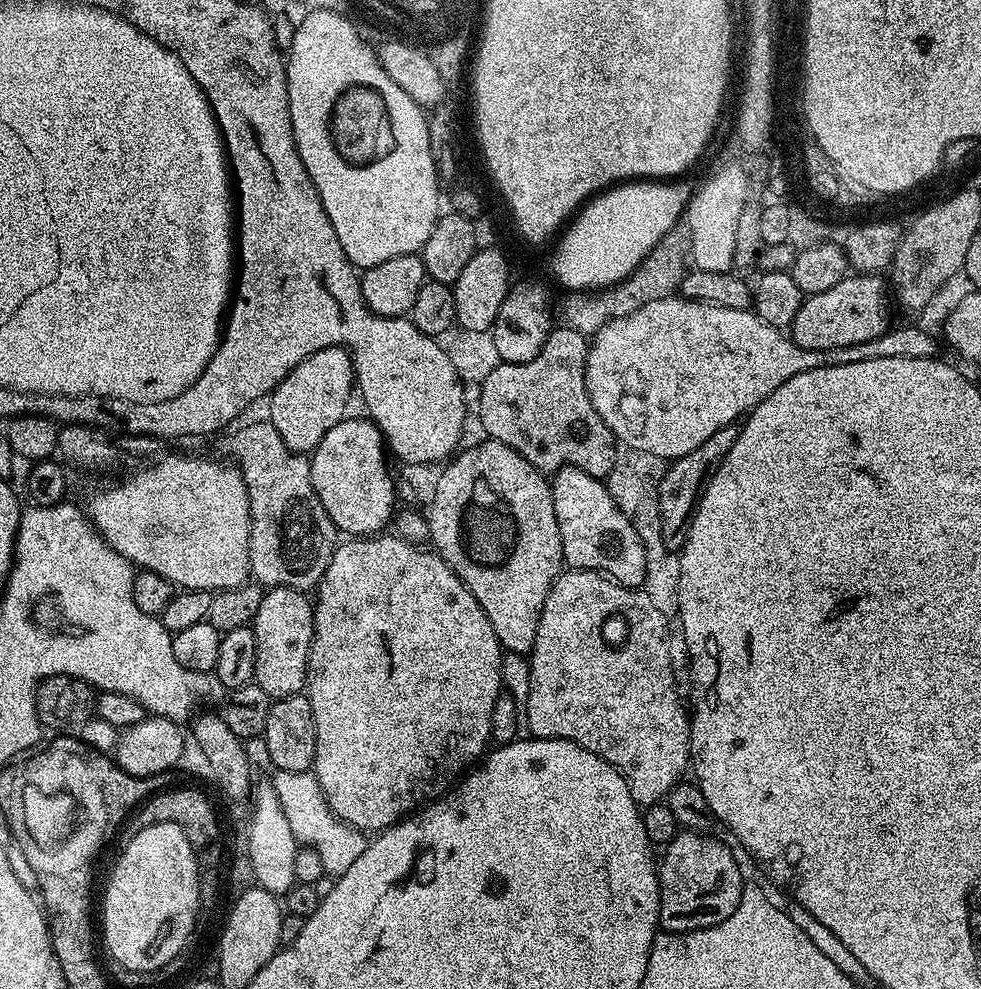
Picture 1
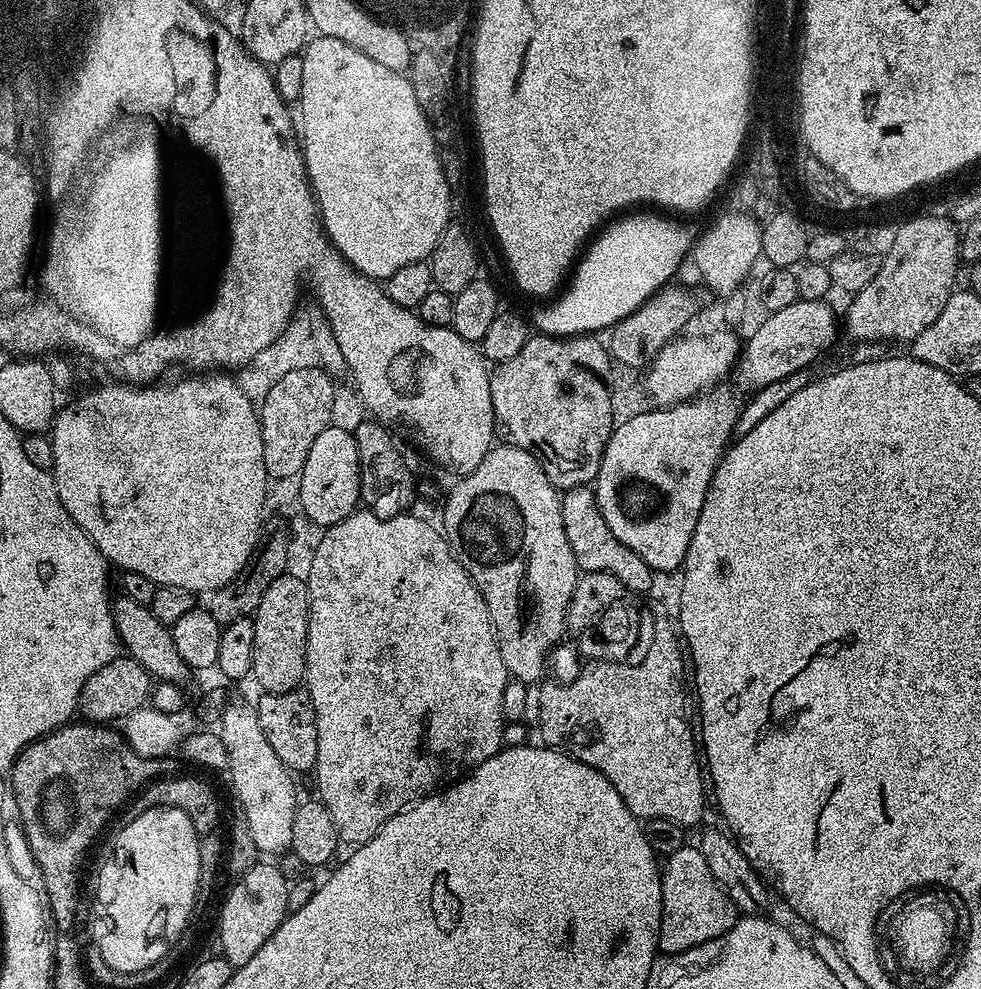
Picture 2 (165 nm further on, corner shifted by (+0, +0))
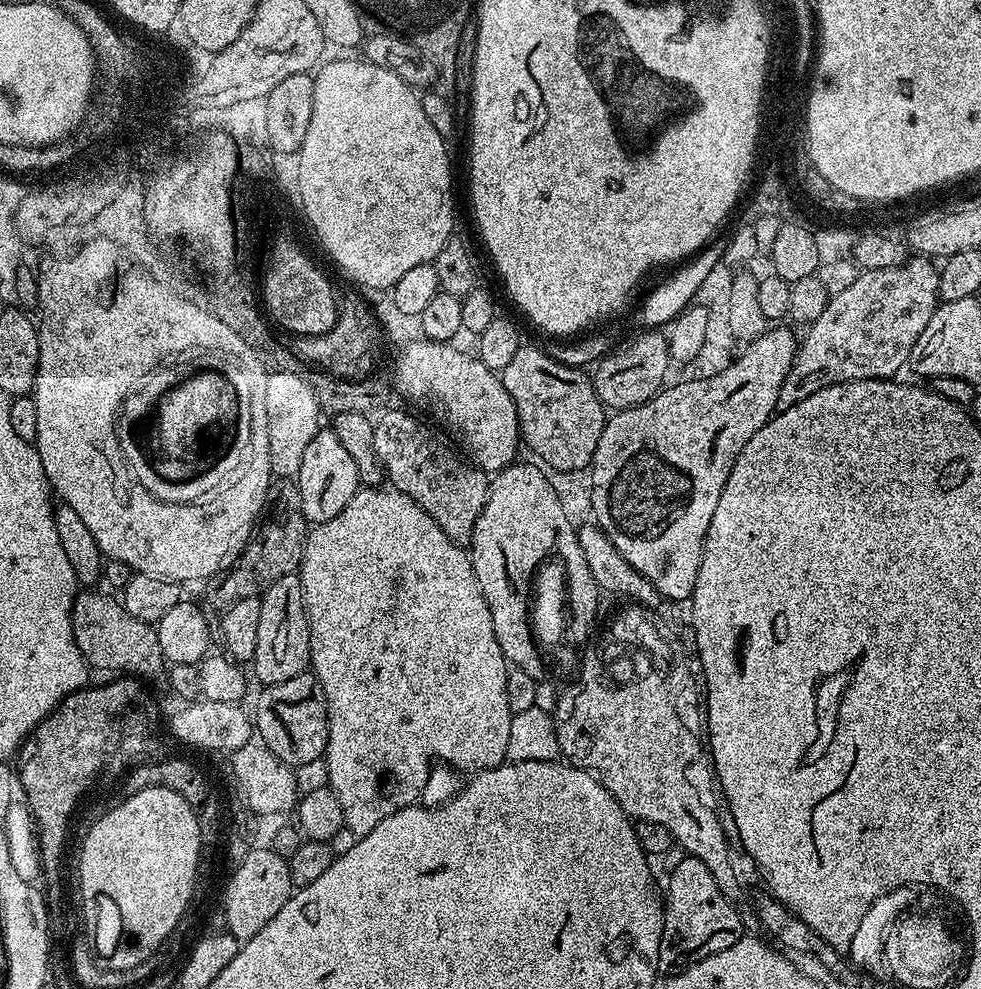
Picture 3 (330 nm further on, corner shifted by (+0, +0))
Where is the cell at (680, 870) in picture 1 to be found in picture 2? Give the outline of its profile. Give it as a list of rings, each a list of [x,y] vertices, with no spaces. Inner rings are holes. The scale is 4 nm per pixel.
[[[685,846],[667,856],[662,864],[660,885],[664,907],[658,945],[661,953],[685,952],[702,942],[725,936],[736,925],[738,909],[722,886],[718,886],[714,874],[710,874],[710,866],[706,866],[706,858],[702,858],[699,847]]]

